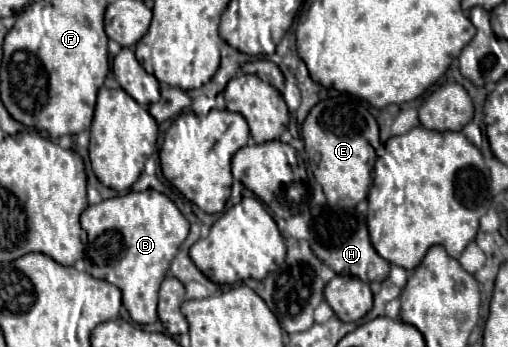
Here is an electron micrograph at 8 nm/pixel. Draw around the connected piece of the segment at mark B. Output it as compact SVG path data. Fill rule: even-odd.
M154 189L128 191L124 195L104 199L90 205L80 217L82 229L88 233L86 257L92 265L86 271L94 277L106 279L122 291L122 303L128 309L132 321L154 323L156 301L160 283L170 267L170 261L178 253L180 243L188 237L188 221L164 193Z

